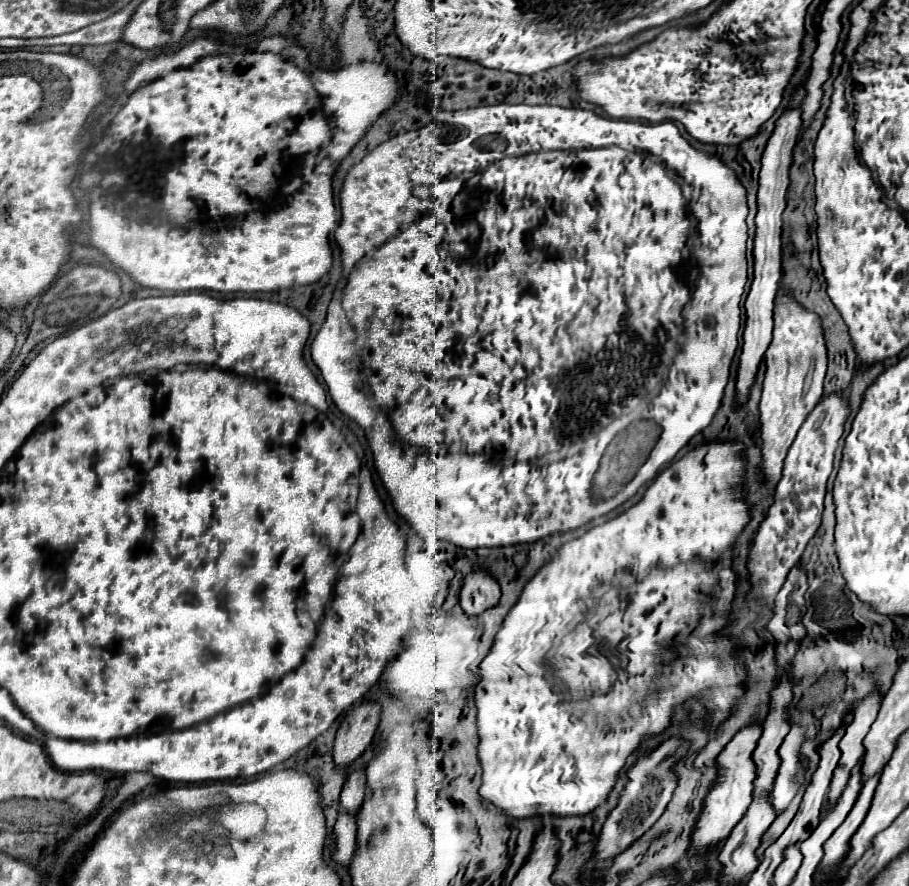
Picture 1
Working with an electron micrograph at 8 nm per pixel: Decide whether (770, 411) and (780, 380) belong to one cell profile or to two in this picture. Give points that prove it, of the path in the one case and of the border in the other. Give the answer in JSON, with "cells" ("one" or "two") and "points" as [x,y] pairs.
{"cells":"one","points":[[773,397]]}

